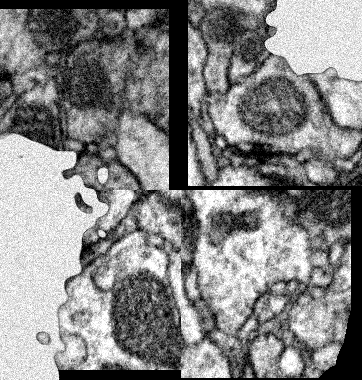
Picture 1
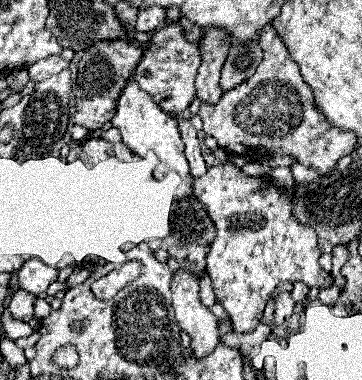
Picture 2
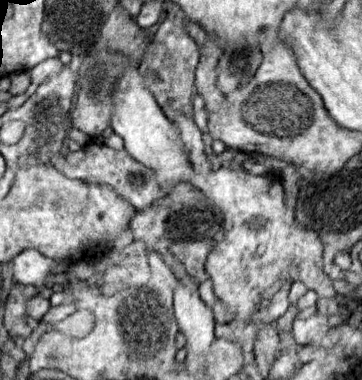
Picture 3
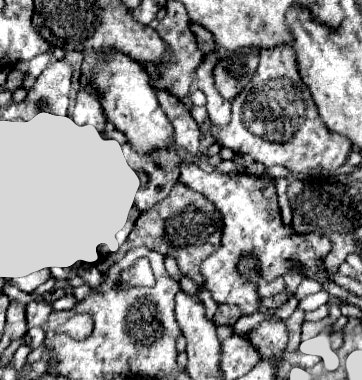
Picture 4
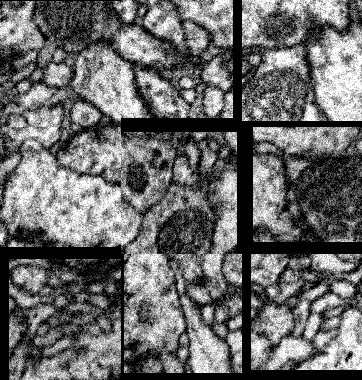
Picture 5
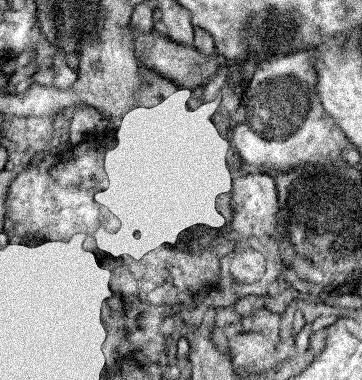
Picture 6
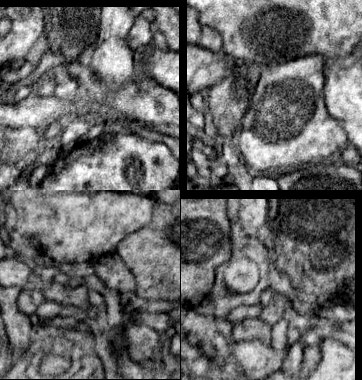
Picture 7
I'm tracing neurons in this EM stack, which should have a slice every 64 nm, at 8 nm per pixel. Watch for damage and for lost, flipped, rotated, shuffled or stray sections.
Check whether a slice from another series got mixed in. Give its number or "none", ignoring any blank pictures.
none

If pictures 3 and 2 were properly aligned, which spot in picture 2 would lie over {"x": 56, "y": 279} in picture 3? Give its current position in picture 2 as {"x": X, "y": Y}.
{"x": 58, "y": 287}

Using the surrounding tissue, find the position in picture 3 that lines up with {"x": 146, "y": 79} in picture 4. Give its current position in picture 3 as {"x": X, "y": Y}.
{"x": 146, "y": 83}

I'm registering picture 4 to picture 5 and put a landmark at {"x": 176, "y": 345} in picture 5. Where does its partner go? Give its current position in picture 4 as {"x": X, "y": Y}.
{"x": 175, "y": 350}

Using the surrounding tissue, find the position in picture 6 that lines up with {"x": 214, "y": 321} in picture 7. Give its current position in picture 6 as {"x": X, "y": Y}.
{"x": 224, "y": 312}

